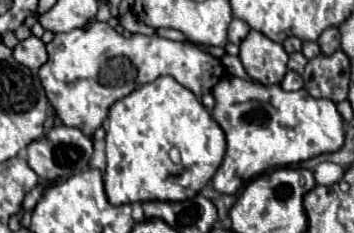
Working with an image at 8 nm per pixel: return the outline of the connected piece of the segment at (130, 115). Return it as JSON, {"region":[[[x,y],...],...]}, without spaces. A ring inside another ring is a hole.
{"region":[[[160,76],[158,80],[136,88],[110,108],[106,124],[106,170],[104,190],[108,202],[132,204],[132,202],[182,202],[194,198],[216,174],[226,152],[224,132],[216,120],[208,114],[204,104],[172,76]],[[176,150],[180,160],[172,160],[170,152]]]}

